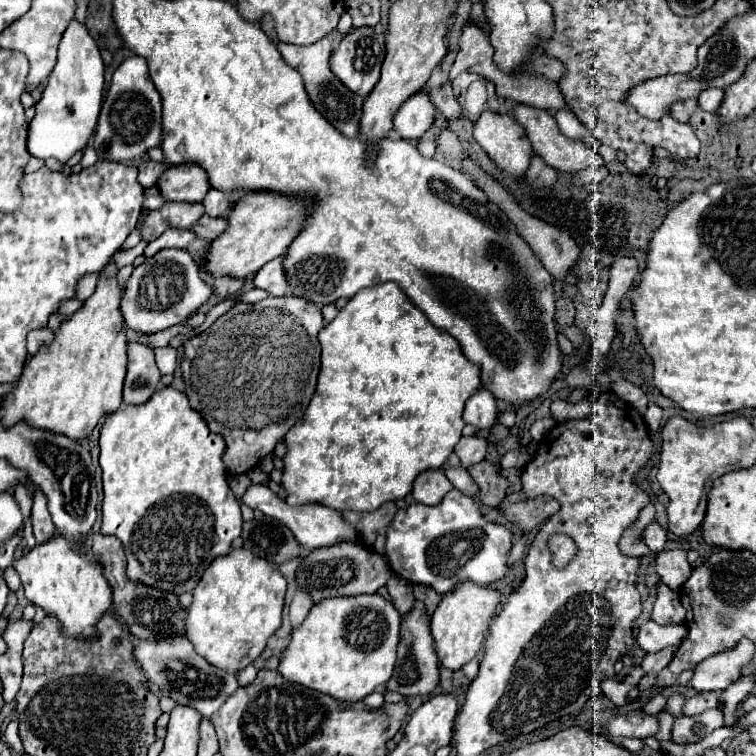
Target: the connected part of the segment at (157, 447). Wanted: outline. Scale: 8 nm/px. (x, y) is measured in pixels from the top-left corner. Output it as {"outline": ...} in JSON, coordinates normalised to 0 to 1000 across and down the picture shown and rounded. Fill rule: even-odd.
{"outline":[[[229,509],[216,512],[210,517],[205,517],[200,522],[200,528],[189,536],[165,536],[163,541],[155,541],[152,546],[147,546],[136,565],[134,565],[134,578],[131,578],[131,591],[134,591],[134,602],[131,602],[131,615],[136,620],[136,694],[134,694],[134,705],[136,708],[152,708],[160,713],[163,724],[165,724],[165,734],[168,734],[168,761],[176,769],[187,769],[192,774],[202,774],[208,779],[218,779],[224,784],[239,787],[245,782],[255,782],[258,774],[263,771],[269,755],[274,753],[274,747],[279,747],[279,742],[290,734],[300,734],[306,726],[306,718],[319,708],[319,697],[321,697],[321,687],[319,687],[319,676],[316,676],[316,663],[311,660],[308,649],[303,647],[300,639],[300,618],[295,615],[295,597],[298,597],[298,583],[295,578],[279,573],[274,567],[274,560],[269,557],[269,552],[263,552],[263,546],[258,546],[258,541],[253,541],[247,522],[234,517]]]}

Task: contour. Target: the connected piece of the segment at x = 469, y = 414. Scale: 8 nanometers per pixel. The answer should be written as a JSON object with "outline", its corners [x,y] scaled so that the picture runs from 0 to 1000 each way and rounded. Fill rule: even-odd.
{"outline":[[[636,512],[615,536],[615,560],[636,567],[649,567],[657,560],[657,528],[649,517]]]}

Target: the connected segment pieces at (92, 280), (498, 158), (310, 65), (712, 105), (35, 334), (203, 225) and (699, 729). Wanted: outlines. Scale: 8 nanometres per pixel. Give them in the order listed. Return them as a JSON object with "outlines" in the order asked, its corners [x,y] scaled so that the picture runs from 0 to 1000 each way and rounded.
{"outlines":[[[[126,361],[110,364],[110,366],[102,372],[102,396],[104,396],[104,398],[112,398],[112,396],[123,388],[126,374],[128,374],[128,364],[126,364]]],[[[639,149],[628,163],[626,179],[660,224],[676,231],[694,231],[705,197],[694,171],[679,155]]],[[[443,38],[443,44],[438,44],[438,49],[427,49],[427,54],[419,54],[417,60],[380,60],[380,57],[365,57],[372,75],[390,91],[396,94],[396,99],[401,102],[403,110],[403,120],[411,131],[411,136],[417,139],[417,144],[443,168],[448,171],[448,176],[454,176],[456,181],[472,181],[472,171],[475,171],[475,155],[478,155],[478,142],[480,142],[480,128],[464,123],[446,102],[443,97],[435,91],[435,75],[440,67],[440,57],[443,52],[451,52],[451,44]]],[[[940,115],[940,118],[927,120],[927,126],[925,126],[922,134],[925,134],[925,142],[930,147],[948,147],[951,139],[954,139],[954,134],[956,134],[956,128],[959,128],[959,120],[956,118]]],[[[57,433],[57,435],[46,435],[36,443],[36,464],[38,470],[46,470],[52,464],[54,456],[65,454],[70,448],[70,438],[65,433]]],[[[269,284],[266,292],[263,292],[261,298],[255,298],[253,303],[255,303],[263,313],[282,319],[284,313],[290,313],[290,311],[300,303],[300,290],[295,290],[295,287],[282,290],[282,287],[276,287],[276,284]]],[[[938,938],[935,943],[917,946],[917,948],[903,946],[893,951],[890,980],[893,983],[922,983],[956,959],[959,959],[959,948],[954,938]]]]}

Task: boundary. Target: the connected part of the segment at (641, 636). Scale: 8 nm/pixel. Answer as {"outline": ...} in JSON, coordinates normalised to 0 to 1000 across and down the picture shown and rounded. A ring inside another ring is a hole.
{"outline":[[[858,819],[845,829],[843,851],[851,861],[869,864],[872,858],[880,858],[882,853],[898,853],[906,840],[909,840],[906,821],[896,827],[872,827],[864,819]]]}

